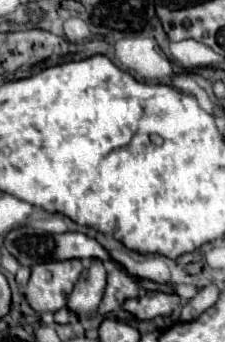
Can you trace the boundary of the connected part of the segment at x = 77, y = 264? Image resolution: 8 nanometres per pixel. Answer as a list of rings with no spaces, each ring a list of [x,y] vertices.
[[[79,259],[49,261],[31,267],[31,277],[25,287],[25,299],[37,313],[59,311],[67,305],[67,297],[77,283],[83,265]]]

